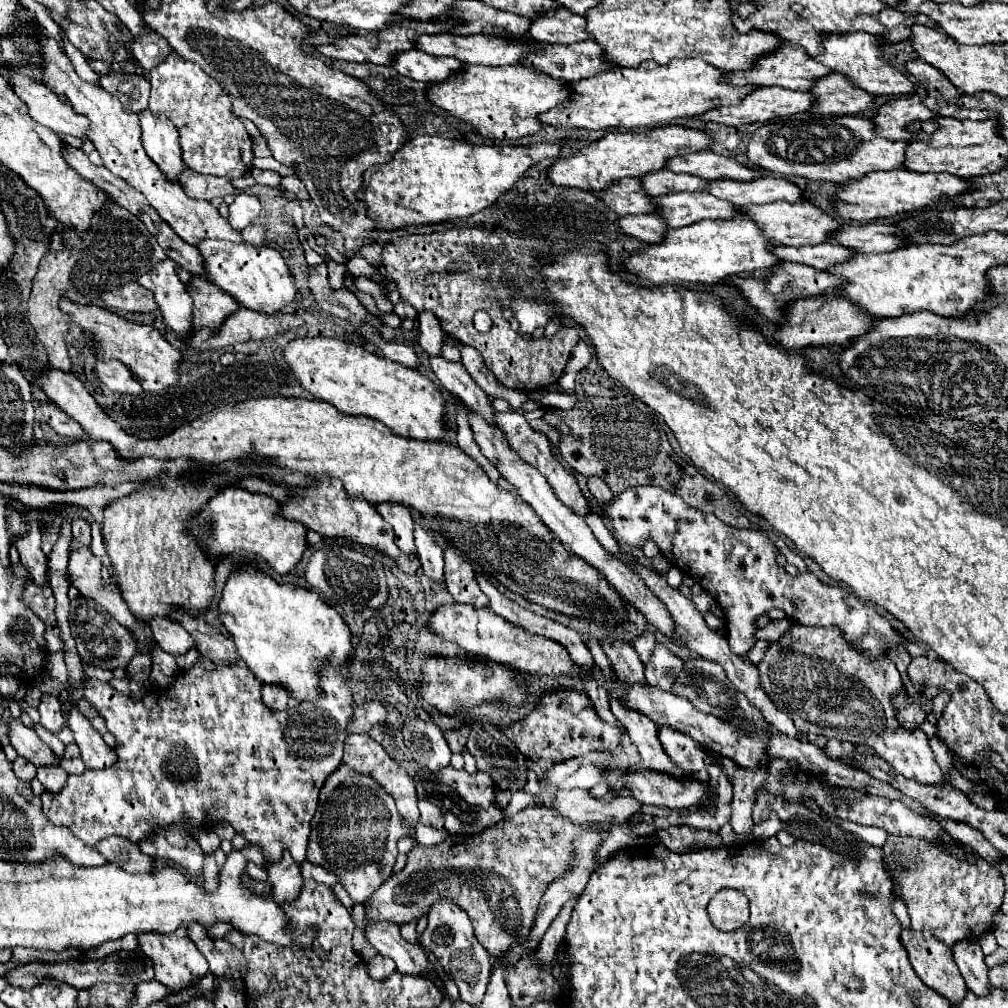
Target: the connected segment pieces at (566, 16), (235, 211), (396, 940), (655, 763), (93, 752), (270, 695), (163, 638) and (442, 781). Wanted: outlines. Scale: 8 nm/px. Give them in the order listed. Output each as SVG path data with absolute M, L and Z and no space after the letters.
M549 9L545 13L539 13L531 21L529 35L533 35L535 41L549 41L549 43L575 43L585 41L591 35L585 31L585 17L573 15L567 9Z
M237 193L235 201L229 205L227 221L233 225L233 229L245 229L259 217L259 211L261 211L261 203L257 197L247 193Z
M365 921L365 933L367 933L369 943L377 947L381 955L387 955L397 963L399 973L415 975L423 979L427 977L429 981L435 983L435 987L445 989L443 979L437 975L423 947L419 943L407 943L399 933L399 925L391 925L387 921L385 923Z
M617 701L611 703L611 711L621 721L621 725L627 729L631 741L637 745L643 767L659 769L661 773L671 773L677 779L685 777L685 779L695 779L699 782L707 781L706 767L685 771L667 757L659 741L659 727L649 717L643 717L641 713L635 713L635 711L627 711L621 705L617 705Z
M71 707L67 727L75 735L75 743L81 749L81 759L87 769L107 769L115 765L117 753L105 745L103 737L91 727L89 719L77 711L77 707Z
M263 685L261 701L273 713L287 711L287 709L293 709L293 707L299 705L299 701L293 699L285 689L279 689L279 687L273 687L273 685Z
M153 621L151 623L153 633L157 635L155 641L159 643L159 647L175 657L185 655L189 649L197 647L197 641L179 625L179 623L171 623L171 621Z
M451 765L441 769L439 773L431 773L425 769L425 779L417 777L417 795L431 803L441 803L441 811L445 813L445 829L449 833L481 833L489 827L495 827L499 821L505 821L505 811L497 805L497 787L491 783L491 775L457 771Z

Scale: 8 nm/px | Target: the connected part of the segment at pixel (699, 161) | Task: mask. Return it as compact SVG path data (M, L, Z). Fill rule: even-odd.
M711 151L691 153L683 157L669 157L665 161L665 169L673 173L689 173L701 179L731 179L731 181L751 181L761 177L759 171L753 171L735 159L715 155Z

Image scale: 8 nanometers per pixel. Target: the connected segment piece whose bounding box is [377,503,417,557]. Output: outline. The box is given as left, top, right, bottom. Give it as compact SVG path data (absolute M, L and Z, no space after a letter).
M383 503L383 505L377 505L377 513L383 515L383 519L391 523L393 531L399 535L397 547L407 555L417 557L417 547L415 547L415 537L413 537L413 519L409 515L409 509L395 503Z

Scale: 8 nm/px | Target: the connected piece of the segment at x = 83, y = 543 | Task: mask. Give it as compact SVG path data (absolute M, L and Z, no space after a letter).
M75 519L75 521L73 521L73 527L71 527L71 533L73 533L71 551L77 551L77 549L87 547L87 545L91 543L91 527L89 527L87 521Z

